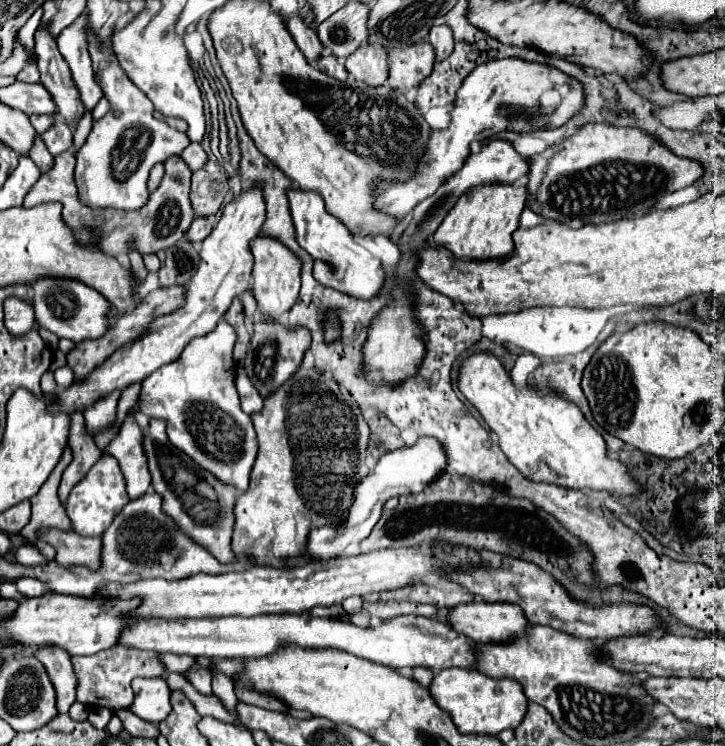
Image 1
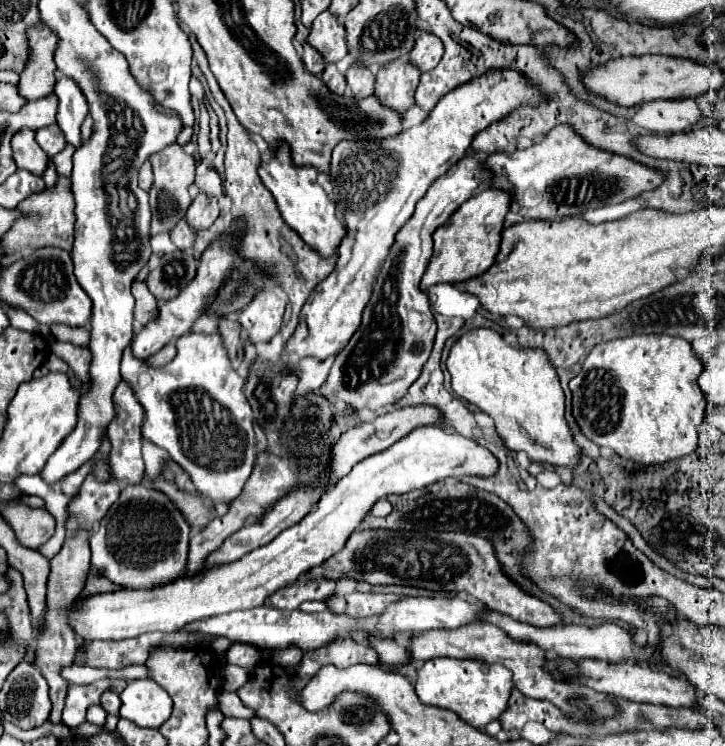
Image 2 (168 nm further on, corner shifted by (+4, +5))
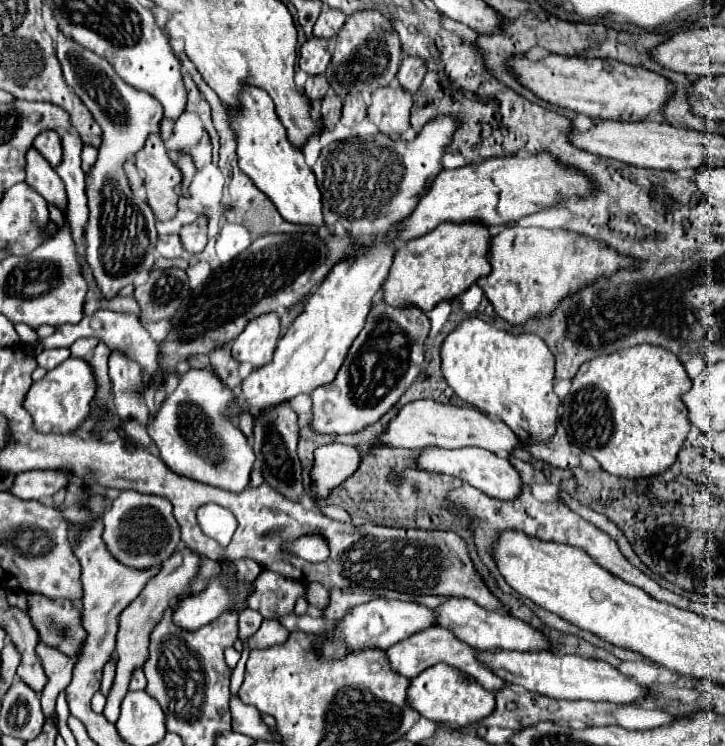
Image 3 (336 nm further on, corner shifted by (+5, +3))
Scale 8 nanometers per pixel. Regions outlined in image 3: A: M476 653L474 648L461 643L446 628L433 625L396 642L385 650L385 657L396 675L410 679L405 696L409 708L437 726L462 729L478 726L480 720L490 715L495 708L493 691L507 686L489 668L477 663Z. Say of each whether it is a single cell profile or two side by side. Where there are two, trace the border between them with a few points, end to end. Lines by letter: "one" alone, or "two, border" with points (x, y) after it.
A: two, border (410, 679), (424, 669), (442, 662), (456, 667), (485, 689), (492, 691)

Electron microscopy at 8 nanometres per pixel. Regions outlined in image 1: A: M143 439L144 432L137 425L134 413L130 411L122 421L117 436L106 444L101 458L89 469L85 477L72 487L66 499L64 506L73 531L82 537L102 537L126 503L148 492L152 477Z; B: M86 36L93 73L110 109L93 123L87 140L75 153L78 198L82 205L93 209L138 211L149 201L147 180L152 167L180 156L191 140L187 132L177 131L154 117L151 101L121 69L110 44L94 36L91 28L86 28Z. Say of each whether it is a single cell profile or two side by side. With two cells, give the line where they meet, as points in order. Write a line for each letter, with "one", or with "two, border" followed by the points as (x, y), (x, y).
A: two, border (102, 454), (109, 454), (116, 461), (123, 476), (126, 494), (130, 499)
B: one

